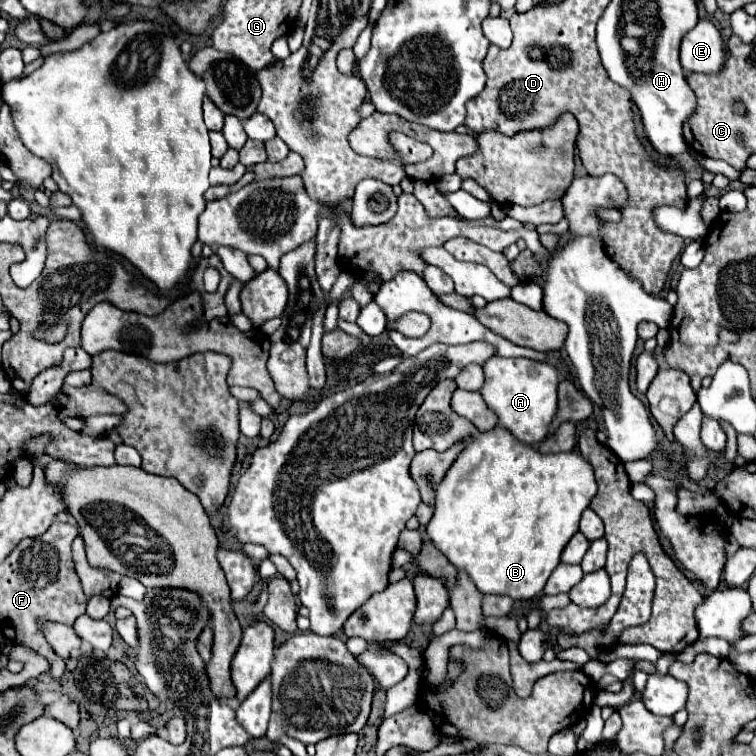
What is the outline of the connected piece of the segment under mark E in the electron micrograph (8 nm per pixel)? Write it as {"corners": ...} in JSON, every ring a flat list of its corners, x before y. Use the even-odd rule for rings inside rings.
{"corners":[[699,20,699,24,683,36,679,58,685,72,711,74,721,70,725,64,725,42,711,20]]}

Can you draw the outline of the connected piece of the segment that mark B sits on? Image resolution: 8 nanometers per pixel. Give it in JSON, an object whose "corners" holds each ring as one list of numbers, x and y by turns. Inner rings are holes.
{"corners":[[497,426,497,428,489,430,489,432,479,432,477,436,473,436,467,442,467,446,459,452,459,456,451,464,449,472,443,476,441,484,437,486,435,514,433,514,431,522,427,524,427,534,435,542,435,546,449,558,449,562,455,568,461,568,461,570,465,570,471,576,471,580,477,584,479,592,483,592,483,594,509,594,513,600,531,600,531,598,535,598,535,596,539,596,543,592,543,586,547,584,551,572,559,564,559,556,561,556,565,544,579,530,579,520,581,520,583,510,589,506,589,502,593,500,595,494,597,494,597,482,595,482,593,468,591,468,591,464,581,454,577,454,577,452,541,454,535,448,519,442,509,430]]}

